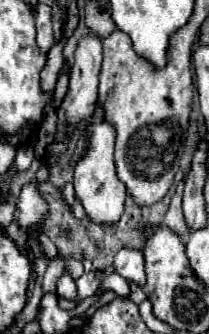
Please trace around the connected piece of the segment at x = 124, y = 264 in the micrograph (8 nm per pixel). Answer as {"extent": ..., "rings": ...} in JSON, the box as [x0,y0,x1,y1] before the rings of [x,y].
{"extent":[114,249,146,287],"rings":[[[122,249],[114,257],[114,269],[118,275],[122,275],[126,281],[134,281],[140,287],[146,283],[146,273],[144,273],[144,257],[142,251],[132,251],[132,249]]]}

